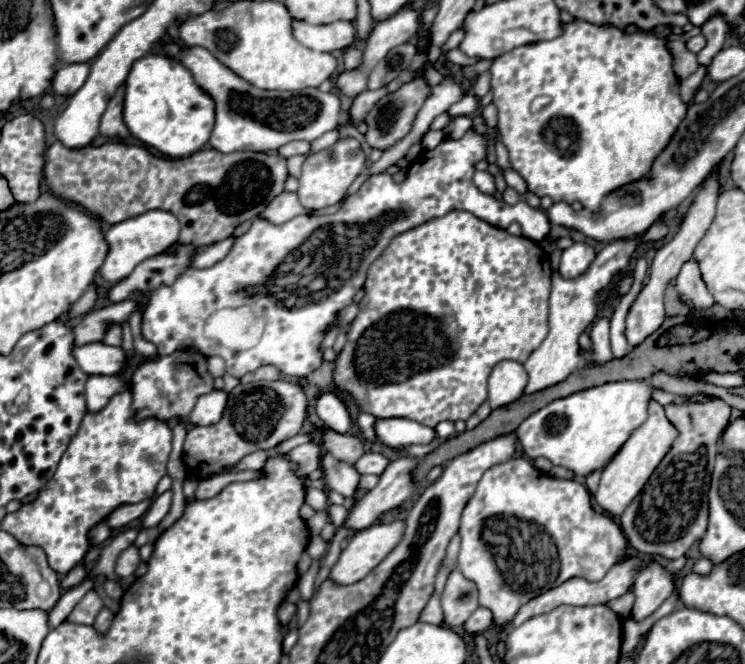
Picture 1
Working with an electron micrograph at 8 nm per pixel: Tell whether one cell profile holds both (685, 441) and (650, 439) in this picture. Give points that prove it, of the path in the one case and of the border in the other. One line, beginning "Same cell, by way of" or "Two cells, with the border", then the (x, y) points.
Two cells, with the border (657, 467), (662, 458), (664, 458), (665, 453), (668, 453), (670, 446), (672, 446), (677, 436), (677, 431), (673, 429), (665, 413)

